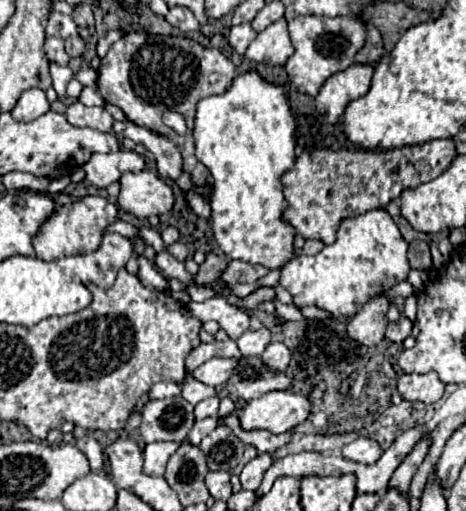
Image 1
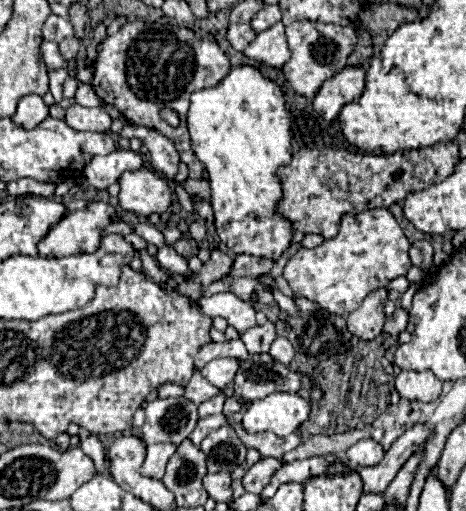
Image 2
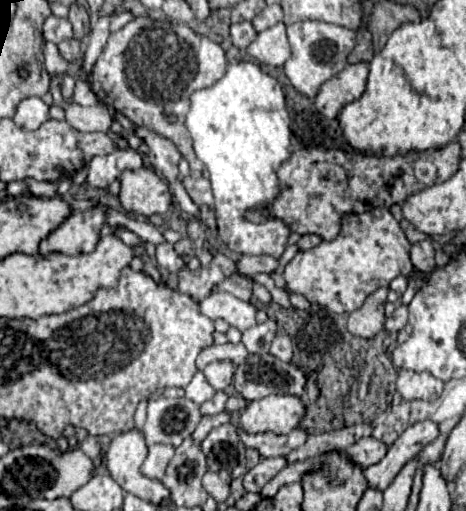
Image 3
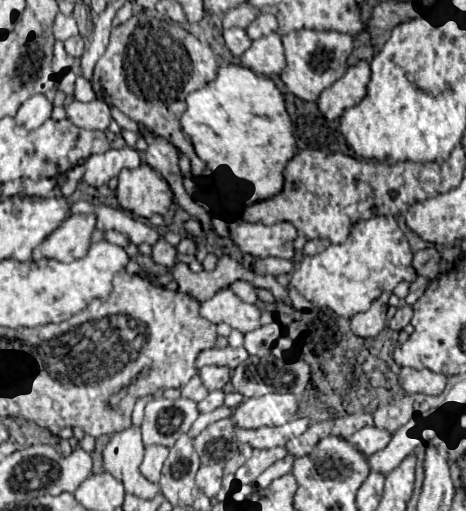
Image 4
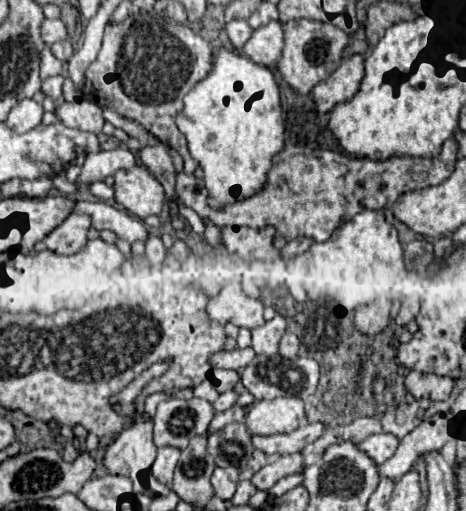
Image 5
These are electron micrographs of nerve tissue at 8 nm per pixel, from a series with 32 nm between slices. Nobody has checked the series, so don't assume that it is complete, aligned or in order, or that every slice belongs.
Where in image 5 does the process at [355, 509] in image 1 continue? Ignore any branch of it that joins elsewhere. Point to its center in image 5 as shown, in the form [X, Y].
[378, 506]

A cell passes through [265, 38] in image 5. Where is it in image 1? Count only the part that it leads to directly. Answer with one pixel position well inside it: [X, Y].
[272, 45]

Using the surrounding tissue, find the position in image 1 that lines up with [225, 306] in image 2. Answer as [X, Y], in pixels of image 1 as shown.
[218, 311]

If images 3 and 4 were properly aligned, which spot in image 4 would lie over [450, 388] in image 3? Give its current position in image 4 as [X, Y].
[452, 383]

